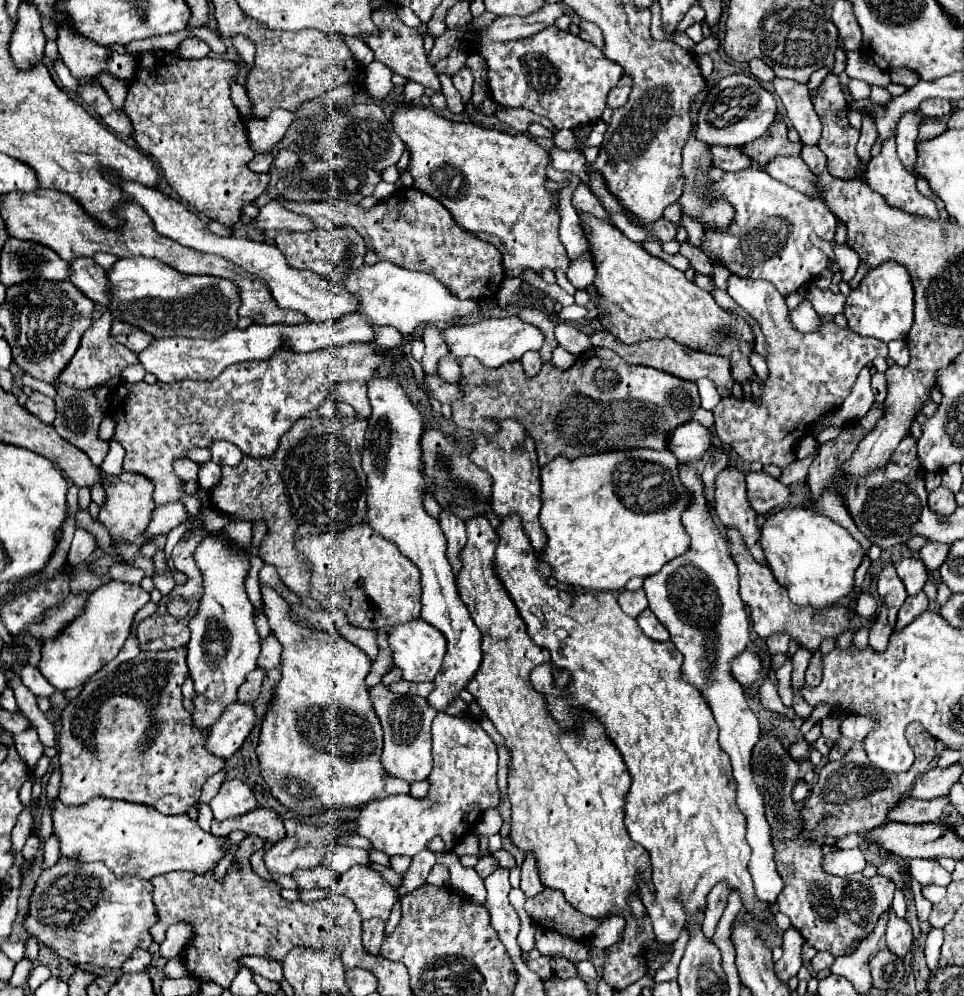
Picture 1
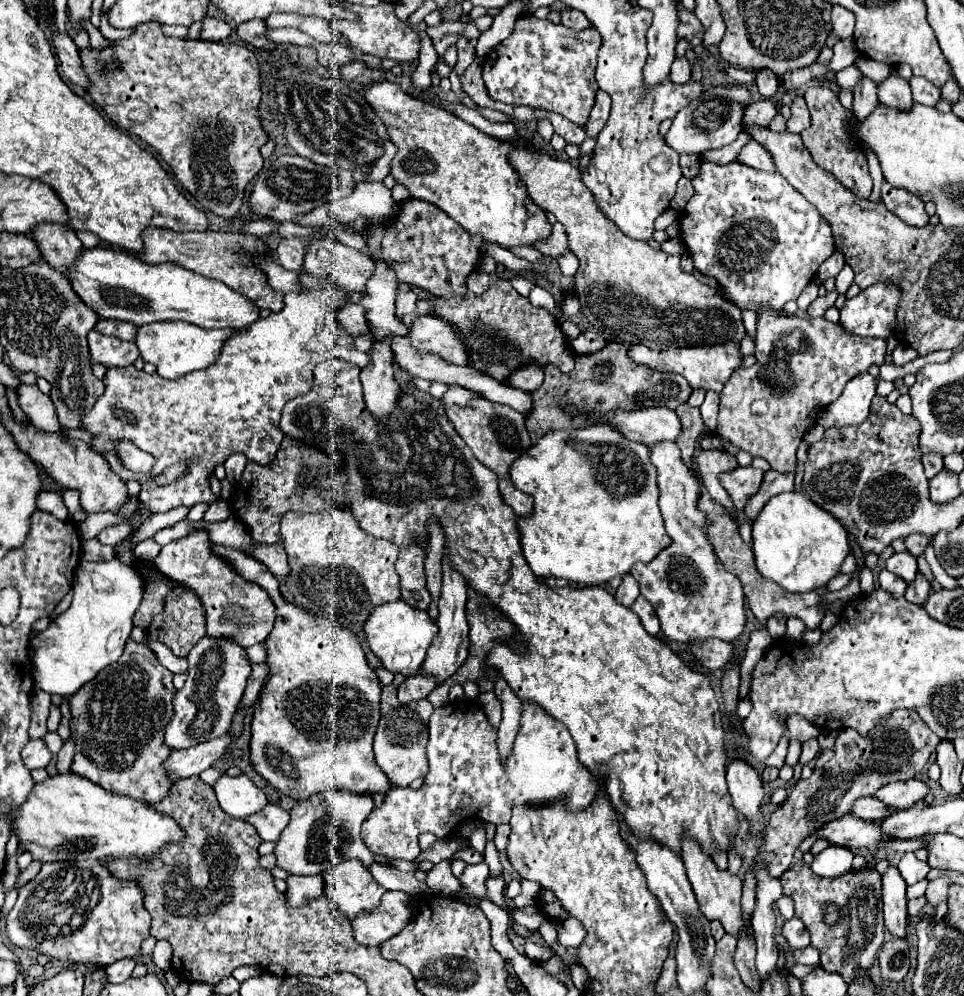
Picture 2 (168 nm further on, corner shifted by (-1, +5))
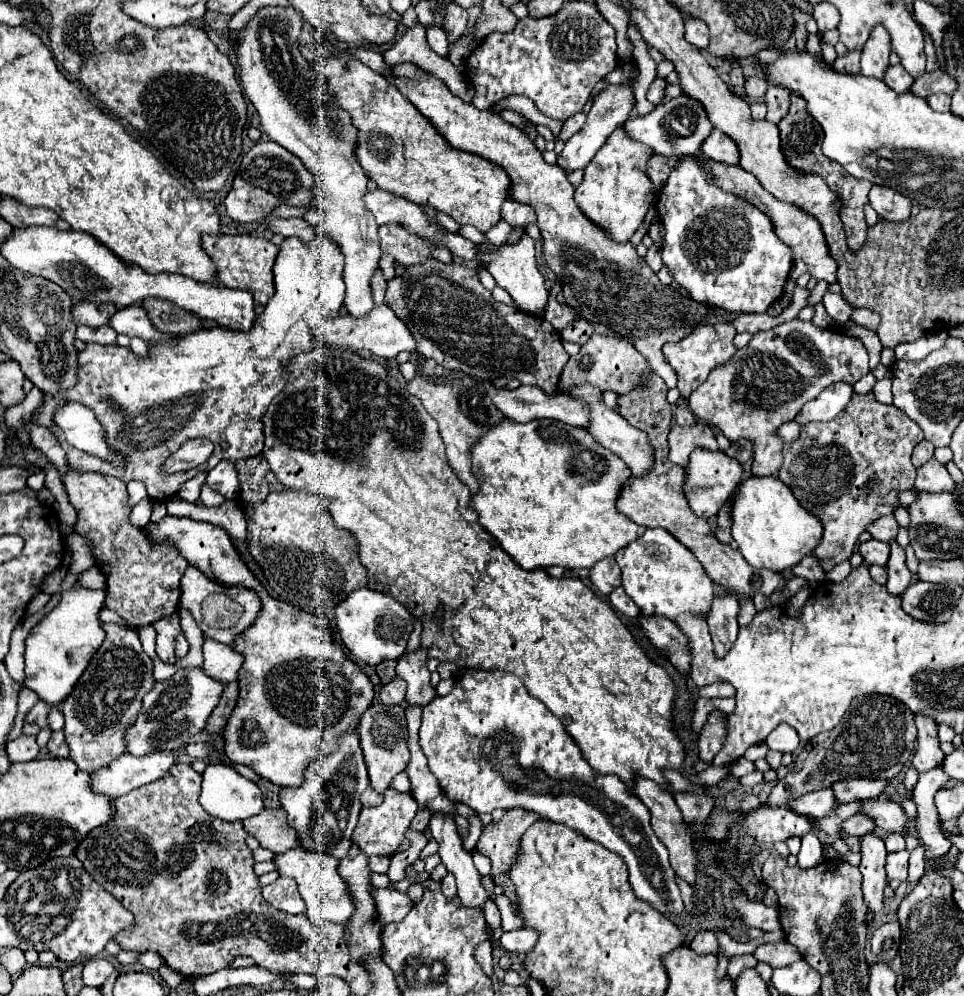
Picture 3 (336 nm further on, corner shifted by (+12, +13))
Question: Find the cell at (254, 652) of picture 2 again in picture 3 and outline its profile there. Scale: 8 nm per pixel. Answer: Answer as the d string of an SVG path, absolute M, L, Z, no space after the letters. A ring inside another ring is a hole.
M205 637L203 639L203 655L205 655L205 663L203 663L205 675L209 675L211 679L215 679L223 685L237 681L241 655L233 647Z

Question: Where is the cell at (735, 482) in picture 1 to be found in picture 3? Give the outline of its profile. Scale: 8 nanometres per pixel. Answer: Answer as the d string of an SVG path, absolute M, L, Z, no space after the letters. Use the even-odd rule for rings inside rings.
M697 421L691 427L671 425L671 433L667 437L667 443L669 443L669 459L677 465L687 465L689 453L695 447L705 447L711 451L719 449L713 429L703 421Z

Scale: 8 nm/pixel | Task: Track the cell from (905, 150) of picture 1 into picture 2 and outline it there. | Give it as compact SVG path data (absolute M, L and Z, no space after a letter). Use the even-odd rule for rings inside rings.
M892 71L892 75L878 87L878 99L888 107L908 111L912 107L912 91L908 81Z

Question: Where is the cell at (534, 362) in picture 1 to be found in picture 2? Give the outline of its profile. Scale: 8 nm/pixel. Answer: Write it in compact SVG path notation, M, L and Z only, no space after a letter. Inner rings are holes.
M528 361L528 365L522 365L522 369L516 369L510 377L510 385L522 391L534 391L542 385L544 379L544 367L536 365L536 361Z

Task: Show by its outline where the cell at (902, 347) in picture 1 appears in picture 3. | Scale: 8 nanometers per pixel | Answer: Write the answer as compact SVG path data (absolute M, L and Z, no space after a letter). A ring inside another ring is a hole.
M935 331L935 333L927 333L927 337L913 341L913 343L901 343L895 347L895 355L897 359L923 359L925 355L929 355L931 351L939 349L939 345L943 345L947 339L945 331Z

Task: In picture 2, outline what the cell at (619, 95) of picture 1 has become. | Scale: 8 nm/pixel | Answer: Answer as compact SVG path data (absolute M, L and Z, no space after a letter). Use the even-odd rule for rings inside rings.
M600 89L598 95L596 95L596 105L594 105L594 109L590 113L590 119L586 123L586 129L588 129L590 137L596 137L602 131L602 127L606 125L606 121L610 117L610 105L612 105L612 99L606 91Z

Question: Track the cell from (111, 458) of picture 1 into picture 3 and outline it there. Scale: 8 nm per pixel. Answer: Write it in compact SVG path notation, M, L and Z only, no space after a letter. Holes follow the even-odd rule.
M145 497L143 501L139 501L139 503L133 507L129 519L131 519L133 525L137 525L137 527L143 529L143 527L151 521L151 499Z

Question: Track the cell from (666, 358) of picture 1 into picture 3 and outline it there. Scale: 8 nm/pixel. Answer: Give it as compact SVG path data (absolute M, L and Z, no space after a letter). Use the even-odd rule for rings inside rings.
M715 323L715 325L701 325L697 327L689 337L685 337L679 343L667 343L663 347L663 355L667 359L667 363L673 367L673 371L677 373L677 389L681 393L683 399L687 399L705 379L707 375L723 365L737 349L733 345L733 337L737 335L735 327L731 323Z

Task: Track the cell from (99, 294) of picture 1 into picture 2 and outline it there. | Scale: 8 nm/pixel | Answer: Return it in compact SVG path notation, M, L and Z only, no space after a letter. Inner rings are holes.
M52 223L36 227L34 241L38 243L46 263L50 263L54 269L62 273L68 273L68 269L76 263L76 257L84 253L84 245L72 229Z

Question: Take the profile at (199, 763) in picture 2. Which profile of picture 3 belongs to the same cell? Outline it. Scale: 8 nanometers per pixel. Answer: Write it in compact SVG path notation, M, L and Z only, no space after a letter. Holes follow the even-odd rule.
M171 751L151 753L145 757L133 757L125 753L123 757L111 761L111 765L91 773L91 791L103 793L111 799L121 797L149 781L163 777L175 763Z

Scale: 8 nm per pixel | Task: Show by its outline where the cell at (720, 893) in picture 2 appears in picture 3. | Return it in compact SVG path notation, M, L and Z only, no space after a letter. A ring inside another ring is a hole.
M635 777L635 791L633 793L647 805L647 809L651 813L651 827L655 829L655 835L659 837L659 841L663 841L663 845L669 849L669 863L675 869L677 877L685 879L687 883L695 883L695 879L697 879L697 869L695 869L697 855L693 849L693 837L687 831L687 825L679 813L679 807L675 805L671 791L659 789L657 783L647 781L645 777Z

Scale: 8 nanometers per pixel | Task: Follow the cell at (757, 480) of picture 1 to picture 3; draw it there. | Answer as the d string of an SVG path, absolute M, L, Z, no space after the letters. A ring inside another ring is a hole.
M703 447L693 449L689 463L685 467L685 483L683 483L683 491L693 513L705 519L715 517L723 507L725 499L729 499L731 491L737 487L741 475L743 475L743 467L735 459L727 457L723 451L707 451Z

